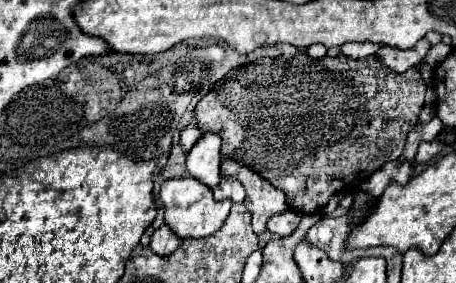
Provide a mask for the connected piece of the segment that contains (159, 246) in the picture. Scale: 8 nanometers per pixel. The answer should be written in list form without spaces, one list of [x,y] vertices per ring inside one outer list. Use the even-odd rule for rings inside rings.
[[[160,226],[158,230],[154,230],[154,234],[150,238],[150,250],[156,252],[158,256],[168,256],[178,246],[180,246],[178,238],[174,238],[174,234],[170,234],[170,230],[166,230],[166,226]]]

